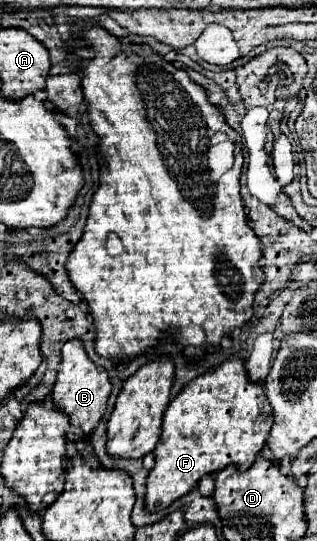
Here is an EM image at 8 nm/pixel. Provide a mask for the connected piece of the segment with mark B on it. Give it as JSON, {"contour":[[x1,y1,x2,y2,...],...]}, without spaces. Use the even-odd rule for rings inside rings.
{"contour":[[79,340,67,342,63,346,63,360,61,360,57,382,55,382,53,394,51,394,53,406,57,406,57,410,61,410,63,414,69,416,71,428,67,432,67,442,83,440,95,432,95,428,105,412,109,394,111,394,111,382,109,382,107,372,89,360,89,356,85,354,83,344]]}

